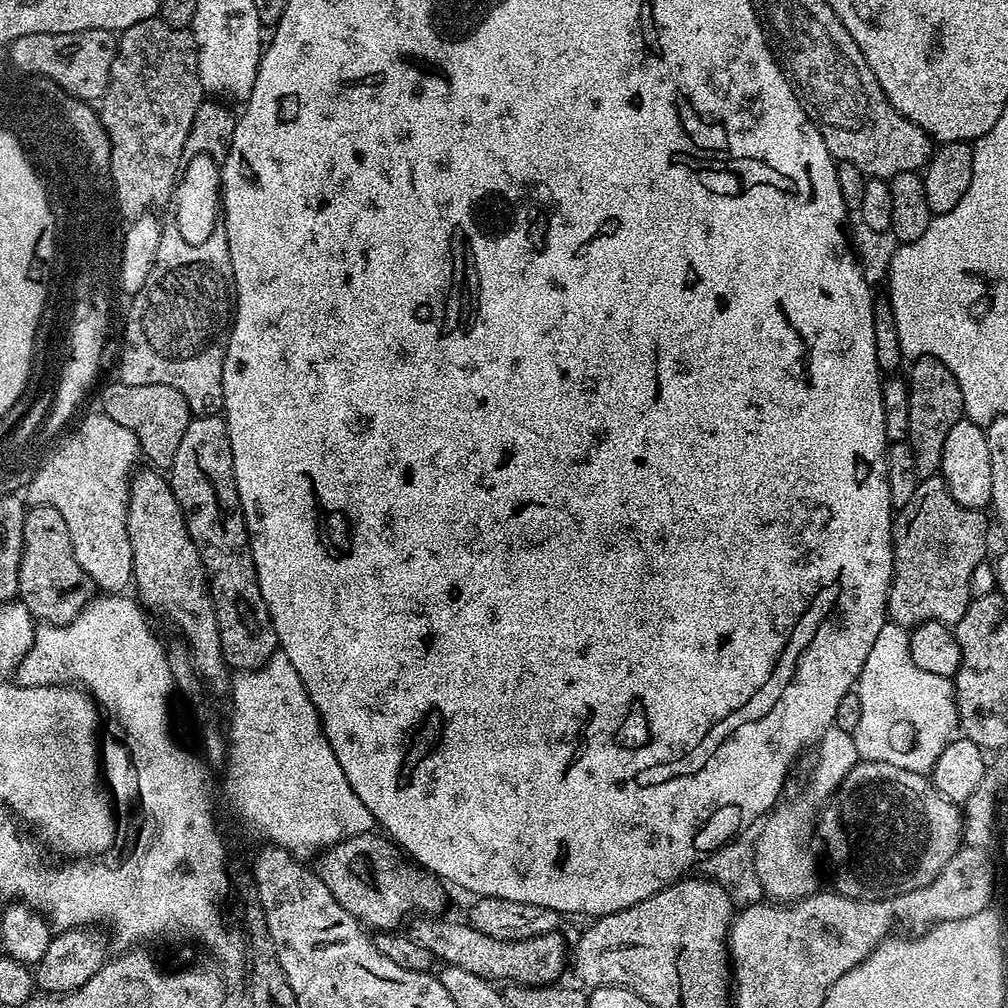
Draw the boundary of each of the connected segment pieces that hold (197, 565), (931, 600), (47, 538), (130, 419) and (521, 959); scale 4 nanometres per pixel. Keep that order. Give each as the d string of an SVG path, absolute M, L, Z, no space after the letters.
M137 471L128 485L128 533L132 551L132 584L139 603L153 617L161 616L177 628L192 654L192 665L213 693L227 693L230 669L224 661L218 634L216 611L202 558L186 530L182 510L172 493L172 485L159 471Z
M937 474L921 479L918 490L914 490L914 498L910 498L910 502L906 502L906 506L899 509L894 516L892 526L892 584L888 588L887 615L887 619L891 623L911 630L918 627L919 624L925 624L926 622L942 622L949 626L955 626L960 621L962 614L966 614L968 604L974 598L970 590L970 574L974 574L974 566L985 563L987 557L984 555L988 552L988 520L984 515L985 513L983 511L975 508L967 508L958 502L954 502L954 498L950 494L950 490L946 486L943 476Z
M37 504L25 511L23 556L20 559L19 601L40 622L64 625L72 621L93 599L96 587L74 556L70 532L62 514L52 506Z
M113 382L100 392L99 411L105 416L114 418L118 426L126 426L134 438L138 438L143 459L149 460L156 470L171 469L174 454L178 454L178 445L182 443L182 434L186 434L186 426L192 421L192 411L188 408L186 398L174 390L174 386L130 386Z
M439 915L435 916L413 916L411 919L407 921L406 924L406 935L410 937L414 942L418 942L418 946L423 946L425 950L430 950L430 954L440 962L443 962L445 965L452 965L454 967L461 967L464 970L470 971L472 974L476 974L478 978L482 978L484 980L489 980L491 982L499 982L498 980L512 980L508 981L511 982L513 985L516 986L535 986L537 984L554 984L557 983L561 978L560 975L564 972L564 964L566 968L566 961L569 959L570 952L569 949L564 949L564 940L560 937L561 933L559 931L554 931L550 933L538 934L537 937L530 937L530 938L522 938L521 940L499 940L496 937L488 937L486 934L480 933L478 930L472 928L472 925L468 922L463 922L463 924L459 924L456 920L440 920L444 919L441 918Z

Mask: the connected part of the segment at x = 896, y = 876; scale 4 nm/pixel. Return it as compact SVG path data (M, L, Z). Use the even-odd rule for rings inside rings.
M860 760L852 767L850 774L846 774L843 782L836 787L835 792L824 801L819 809L816 832L818 833L819 843L820 840L824 843L824 852L828 855L829 866L836 868L835 891L841 892L846 898L854 898L855 900L891 900L893 896L901 896L907 892L913 892L930 882L934 882L934 878L940 873L942 866L946 866L946 862L950 862L950 858L954 858L956 851L962 847L964 818L961 805L955 804L953 800L946 799L933 786L931 779L925 773L915 772L914 770L902 770L902 766L890 766L890 762Z

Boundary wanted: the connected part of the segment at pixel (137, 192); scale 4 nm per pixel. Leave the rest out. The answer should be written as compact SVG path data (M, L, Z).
M153 18L142 22L134 22L134 26L130 26L125 32L119 33L116 41L114 62L110 66L110 78L104 95L99 101L98 111L102 126L110 138L110 174L112 175L114 204L116 208L117 206L120 207L128 215L128 218L135 218L147 213L149 210L156 210L159 204L166 203L167 205L173 199L174 189L182 172L182 161L186 156L184 151L186 138L190 134L190 126L194 126L194 114L198 114L198 106L203 104L205 99L206 93L203 86L200 85L200 79L196 73L196 43L189 29L166 26L166 22Z

